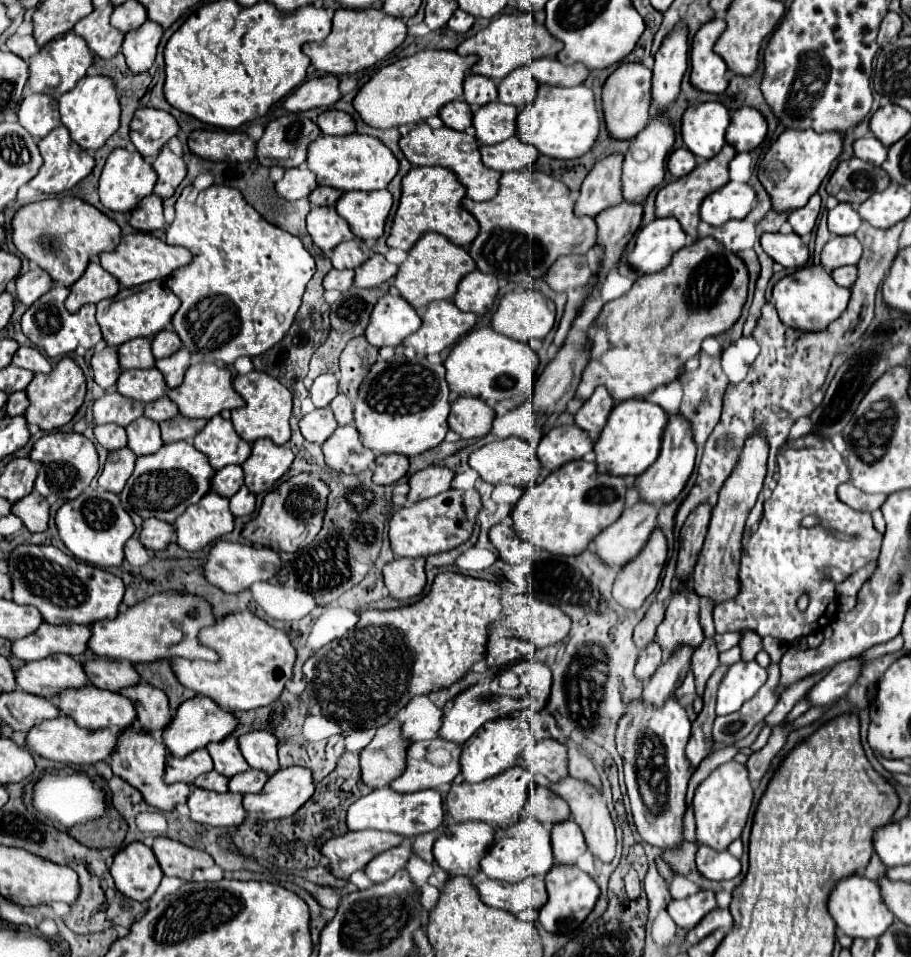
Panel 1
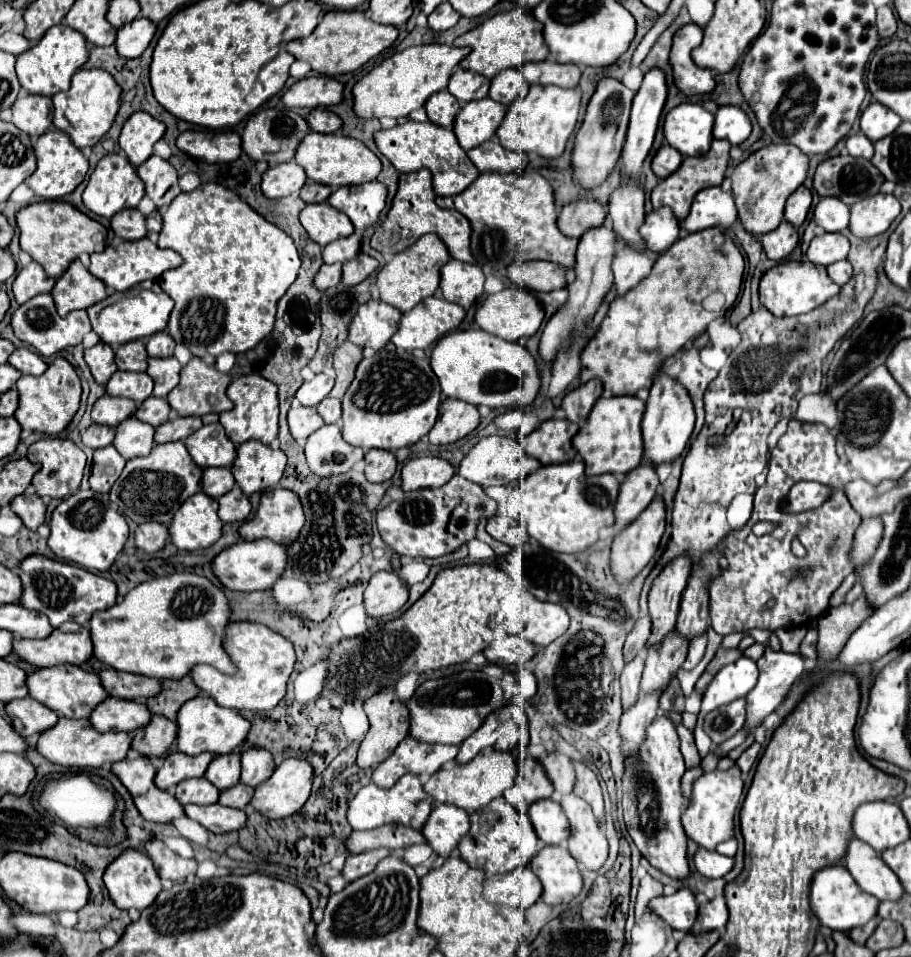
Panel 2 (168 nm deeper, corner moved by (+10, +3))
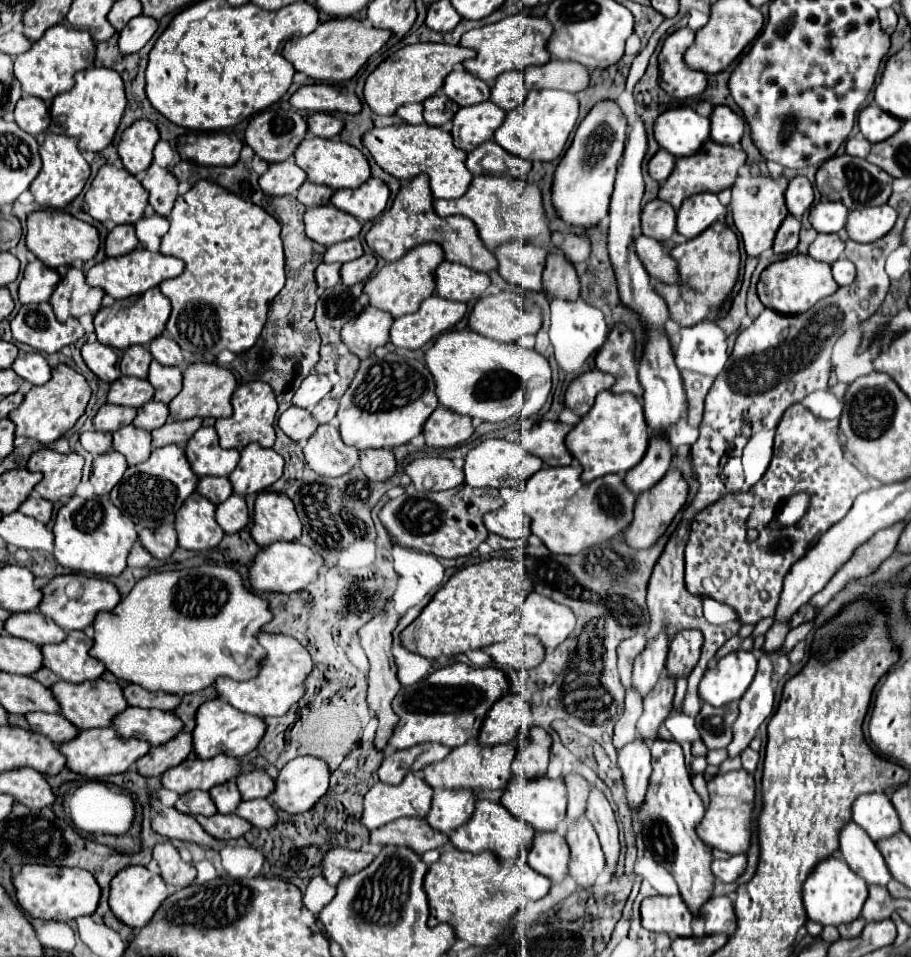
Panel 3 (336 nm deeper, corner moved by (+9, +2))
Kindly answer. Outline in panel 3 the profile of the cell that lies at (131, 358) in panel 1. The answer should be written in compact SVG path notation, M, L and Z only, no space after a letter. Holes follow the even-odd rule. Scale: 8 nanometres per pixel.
M133 345L127 347L123 351L123 359L121 359L121 373L123 375L131 375L131 377L139 377L139 379L147 379L147 371L149 371L149 363L151 363L151 351L143 345Z

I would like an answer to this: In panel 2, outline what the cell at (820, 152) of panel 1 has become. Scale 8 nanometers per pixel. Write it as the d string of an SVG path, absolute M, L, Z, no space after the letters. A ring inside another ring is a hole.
M772 144L768 148L754 152L754 156L750 154L744 162L732 168L730 180L732 194L738 206L738 218L742 222L742 228L756 240L760 240L766 232L776 230L782 222L784 202L806 180L808 160L810 156L804 156L792 144Z

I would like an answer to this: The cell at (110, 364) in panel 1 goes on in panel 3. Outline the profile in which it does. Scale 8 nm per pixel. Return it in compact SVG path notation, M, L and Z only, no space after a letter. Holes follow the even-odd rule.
M99 341L85 343L81 349L81 355L87 363L87 367L105 383L113 383L121 371L119 371L119 359L121 351L109 345L103 345Z

